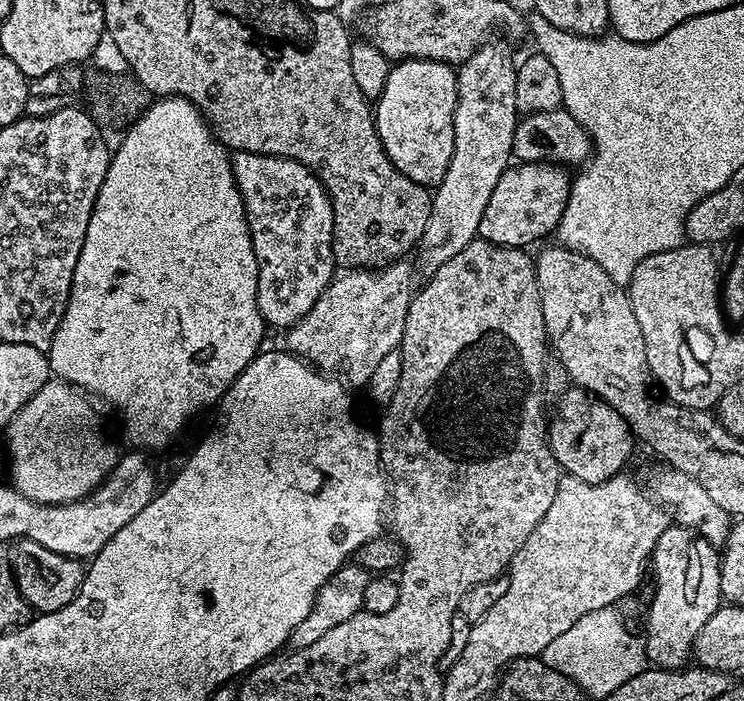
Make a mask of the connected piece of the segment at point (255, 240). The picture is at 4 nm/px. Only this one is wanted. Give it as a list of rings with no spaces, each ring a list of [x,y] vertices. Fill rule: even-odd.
[[[238,152],[232,156],[232,173],[242,194],[254,258],[258,262],[258,310],[269,329],[290,329],[306,314],[310,314],[310,306],[318,302],[318,298],[332,283],[338,268],[332,249],[332,203],[319,178],[310,169],[284,156]]]

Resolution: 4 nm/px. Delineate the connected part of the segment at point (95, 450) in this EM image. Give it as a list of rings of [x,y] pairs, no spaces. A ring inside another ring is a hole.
[[[49,379],[47,384],[30,398],[12,416],[6,435],[8,435],[8,468],[12,471],[11,487],[26,498],[38,504],[69,504],[81,500],[83,496],[91,496],[108,473],[116,467],[118,455],[104,441],[102,433],[96,429],[96,416],[88,405],[89,397],[79,388],[64,383],[63,380]]]

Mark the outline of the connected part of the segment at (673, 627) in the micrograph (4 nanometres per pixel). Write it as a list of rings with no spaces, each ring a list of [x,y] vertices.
[[[669,526],[658,538],[650,568],[656,571],[656,580],[643,637],[647,659],[655,667],[680,670],[693,659],[692,647],[698,632],[722,606],[720,556],[699,533],[690,528]]]

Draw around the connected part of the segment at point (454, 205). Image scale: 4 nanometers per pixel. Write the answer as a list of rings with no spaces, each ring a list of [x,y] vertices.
[[[481,46],[465,64],[459,65],[456,72],[456,108],[454,110],[454,154],[450,158],[450,166],[446,170],[446,178],[437,184],[432,192],[432,209],[430,218],[426,222],[426,230],[422,234],[418,245],[420,252],[420,264],[418,268],[425,277],[436,273],[438,266],[446,266],[454,254],[466,250],[472,240],[480,235],[480,223],[482,214],[486,210],[486,202],[490,202],[490,194],[494,194],[494,186],[498,186],[498,178],[510,166],[513,159],[512,143],[514,142],[514,130],[518,113],[516,99],[514,98],[514,86],[516,76],[506,76],[506,68],[500,68],[504,62],[514,62],[511,51],[504,48],[488,48]]]

